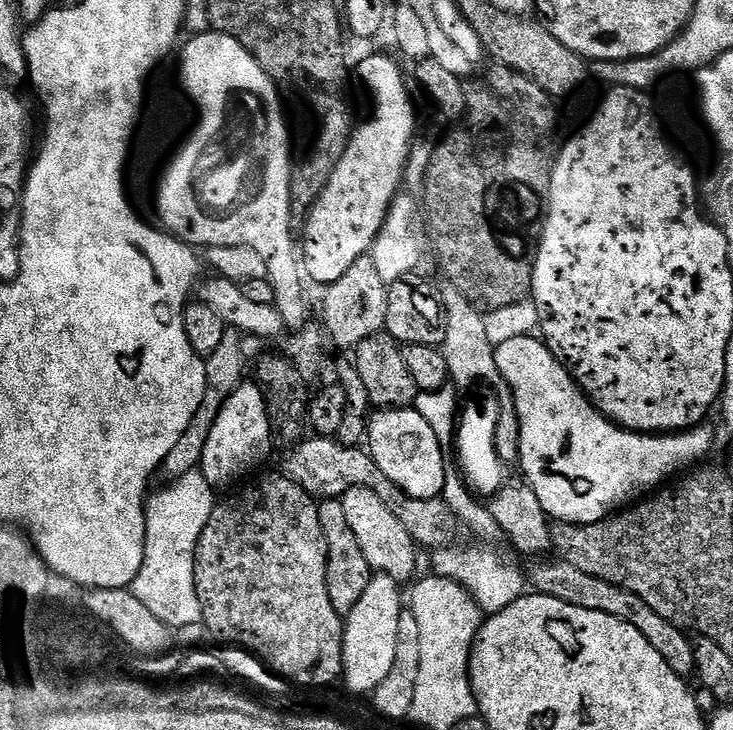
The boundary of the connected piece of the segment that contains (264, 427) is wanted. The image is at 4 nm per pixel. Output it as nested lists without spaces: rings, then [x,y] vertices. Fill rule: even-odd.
[[[241,382],[226,398],[222,410],[214,418],[214,426],[210,426],[210,436],[206,438],[206,450],[202,450],[198,469],[206,482],[214,486],[232,484],[235,480],[243,481],[249,474],[255,473],[255,468],[272,448],[271,426],[270,404],[264,398],[264,391],[255,382]]]

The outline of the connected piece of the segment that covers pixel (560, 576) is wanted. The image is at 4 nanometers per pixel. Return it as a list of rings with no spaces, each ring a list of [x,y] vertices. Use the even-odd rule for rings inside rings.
[[[540,558],[535,561],[532,569],[527,569],[526,580],[529,585],[532,584],[537,593],[541,596],[558,598],[570,606],[582,606],[582,610],[598,610],[602,614],[610,614],[638,630],[662,654],[662,658],[679,676],[688,678],[694,672],[694,650],[692,649],[692,640],[681,629],[675,628],[662,614],[654,614],[638,594],[630,594],[630,590],[614,586],[602,578],[594,578],[594,574],[582,574],[575,566],[570,566],[570,562],[559,558],[552,560]]]

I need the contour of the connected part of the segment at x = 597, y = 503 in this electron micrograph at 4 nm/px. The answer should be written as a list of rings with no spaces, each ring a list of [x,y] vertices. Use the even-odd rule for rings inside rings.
[[[535,335],[511,338],[496,346],[495,350],[498,370],[512,391],[512,407],[520,427],[518,465],[524,471],[523,479],[532,487],[534,494],[538,494],[542,510],[553,521],[561,524],[593,524],[604,520],[639,501],[645,494],[659,489],[677,474],[696,466],[691,464],[698,463],[712,448],[712,432],[708,426],[693,426],[671,434],[653,434],[632,432],[628,428],[621,428],[613,420],[607,420],[581,392],[558,358],[554,358],[543,339]]]

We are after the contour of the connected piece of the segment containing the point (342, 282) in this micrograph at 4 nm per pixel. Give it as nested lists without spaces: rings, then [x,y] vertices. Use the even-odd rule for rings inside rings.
[[[371,255],[358,258],[338,282],[327,285],[324,296],[324,328],[336,348],[355,349],[366,338],[372,336],[372,318],[386,318],[388,289],[378,274]]]

